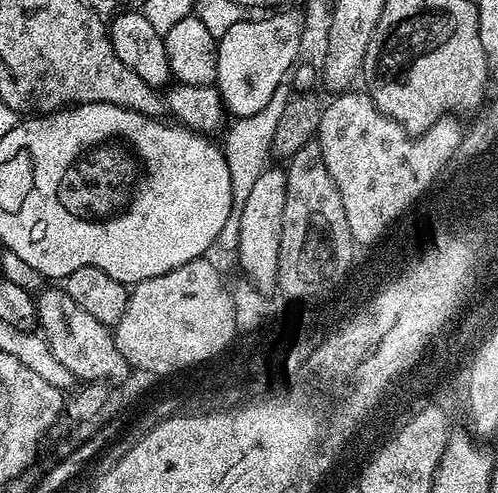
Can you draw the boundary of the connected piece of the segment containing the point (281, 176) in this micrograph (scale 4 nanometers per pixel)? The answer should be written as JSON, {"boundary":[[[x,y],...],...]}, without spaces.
{"boundary":[[[286,168],[263,169],[245,203],[238,206],[237,216],[240,219],[240,237],[238,250],[243,252],[243,264],[247,266],[248,273],[259,282],[267,295],[274,294],[279,280],[279,248],[281,247],[281,215],[285,213],[285,179]]]}

